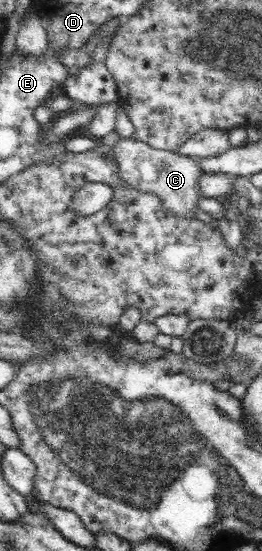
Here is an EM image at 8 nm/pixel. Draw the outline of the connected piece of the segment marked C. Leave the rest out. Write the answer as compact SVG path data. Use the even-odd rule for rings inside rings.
M135 137L118 138L118 142L111 148L111 154L116 160L120 176L136 189L156 193L162 197L162 202L176 214L180 216L192 216L192 212L197 208L198 198L196 182L202 172L198 170L197 162L191 157L178 156L176 152L170 150L154 149Z

